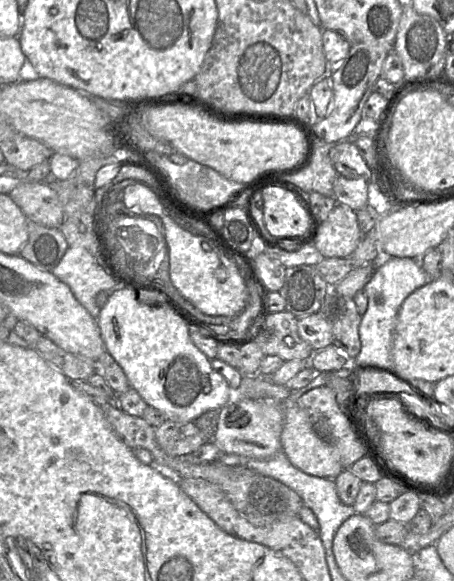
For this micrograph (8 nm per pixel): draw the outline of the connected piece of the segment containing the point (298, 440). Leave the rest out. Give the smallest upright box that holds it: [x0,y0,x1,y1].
[281,397,343,479]

